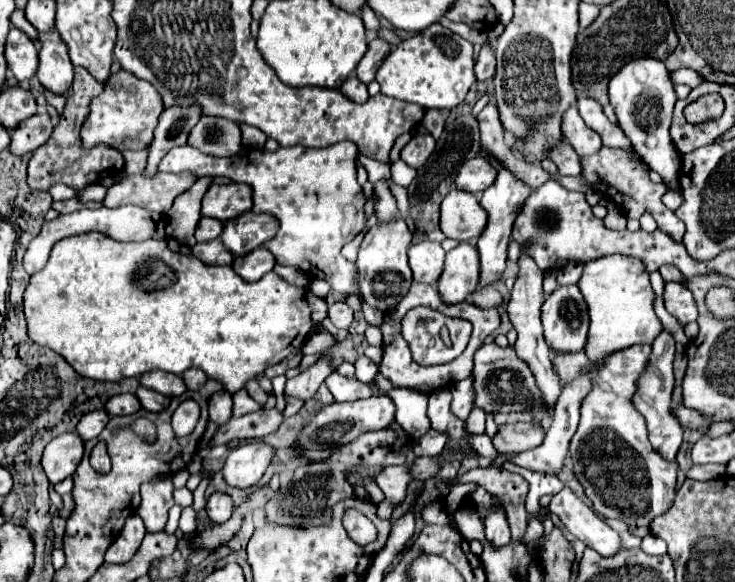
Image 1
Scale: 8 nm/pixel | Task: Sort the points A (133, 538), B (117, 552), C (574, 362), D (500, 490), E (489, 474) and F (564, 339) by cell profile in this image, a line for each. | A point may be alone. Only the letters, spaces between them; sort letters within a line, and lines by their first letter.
A B
C
D E
F

